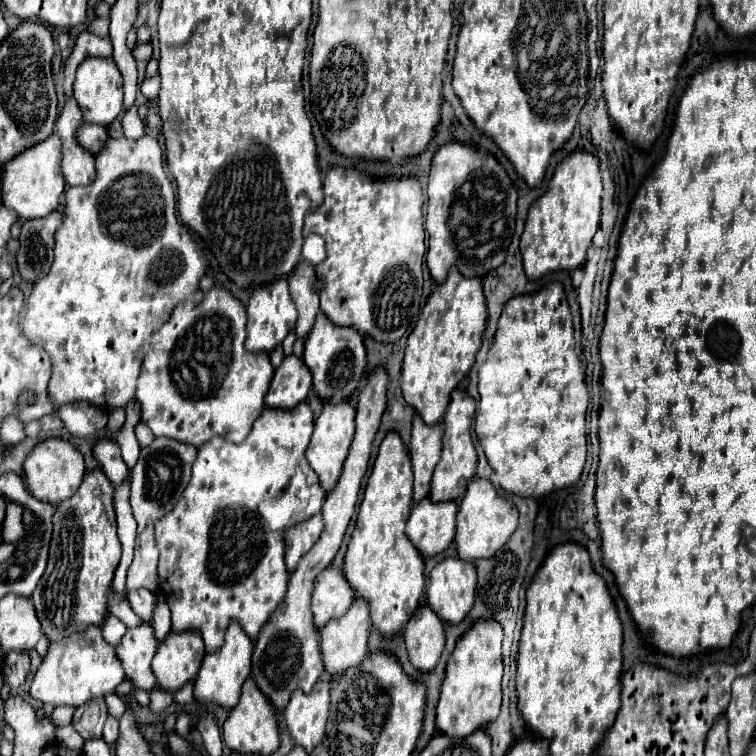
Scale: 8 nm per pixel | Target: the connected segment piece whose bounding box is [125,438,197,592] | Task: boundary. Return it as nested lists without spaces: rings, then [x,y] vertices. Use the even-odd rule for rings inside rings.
[[[155,438],[149,446],[141,448],[139,460],[131,472],[131,508],[137,520],[137,542],[135,542],[135,558],[127,570],[127,592],[137,588],[157,590],[157,548],[155,548],[155,522],[163,518],[167,512],[175,508],[181,500],[189,480],[191,466],[197,458],[197,448],[191,444],[183,444],[171,438]]]

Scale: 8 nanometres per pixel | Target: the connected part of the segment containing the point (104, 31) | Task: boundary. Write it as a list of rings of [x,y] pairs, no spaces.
[[[95,16],[88,29],[101,37],[109,36],[109,18]]]

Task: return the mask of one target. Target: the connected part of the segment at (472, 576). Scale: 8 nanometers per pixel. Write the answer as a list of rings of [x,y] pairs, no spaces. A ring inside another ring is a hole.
[[[445,558],[429,578],[427,604],[445,622],[459,624],[473,606],[477,586],[477,570],[461,558]]]

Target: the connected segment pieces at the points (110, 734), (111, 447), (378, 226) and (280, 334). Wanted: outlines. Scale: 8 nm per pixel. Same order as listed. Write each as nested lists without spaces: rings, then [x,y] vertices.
[[[109,714],[107,722],[105,722],[105,730],[103,730],[103,740],[111,746],[111,744],[115,744],[117,736],[119,736],[119,718]]]
[[[97,440],[93,446],[93,454],[113,486],[121,486],[129,478],[129,468],[123,462],[121,450],[113,440]]]
[[[329,166],[323,176],[323,204],[307,212],[303,234],[319,234],[325,240],[327,256],[315,266],[317,278],[323,282],[321,312],[337,326],[355,326],[359,334],[367,334],[379,342],[399,340],[413,324],[421,308],[423,288],[423,196],[415,176],[373,178],[354,167]]]
[[[277,278],[271,284],[255,286],[251,296],[249,296],[249,304],[247,304],[247,340],[245,340],[245,348],[249,352],[271,352],[277,344],[283,342],[283,338],[287,336],[287,332],[291,330],[295,320],[297,320],[297,310],[295,310],[295,304],[293,304],[291,296],[289,296],[287,280]]]

